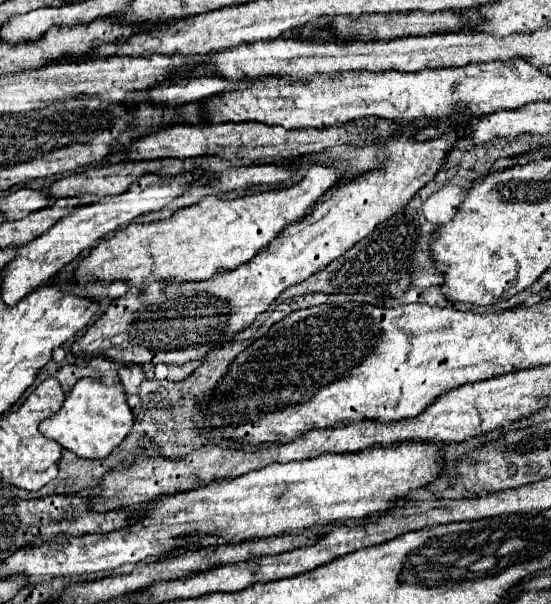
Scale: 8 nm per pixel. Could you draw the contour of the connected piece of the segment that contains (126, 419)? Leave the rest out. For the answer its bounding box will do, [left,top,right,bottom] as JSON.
[39,377,133,459]

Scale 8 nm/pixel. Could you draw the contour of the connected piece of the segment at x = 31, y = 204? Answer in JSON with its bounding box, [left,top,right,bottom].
[1,187,51,219]

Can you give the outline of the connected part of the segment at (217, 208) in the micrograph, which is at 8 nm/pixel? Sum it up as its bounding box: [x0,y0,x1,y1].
[75,161,341,285]

